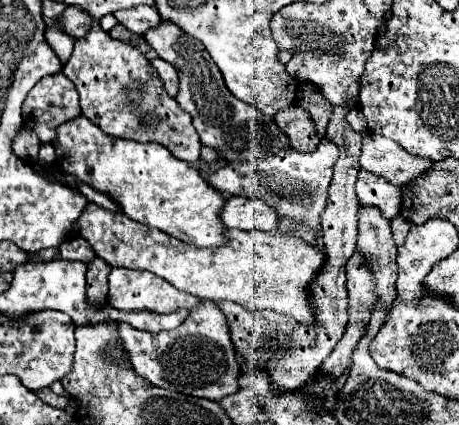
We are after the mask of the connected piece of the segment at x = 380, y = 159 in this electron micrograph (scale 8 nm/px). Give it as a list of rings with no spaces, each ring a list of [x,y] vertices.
[[[363,135],[361,169],[383,177],[391,185],[405,185],[415,175],[431,169],[433,161],[409,155],[395,141],[381,135]]]

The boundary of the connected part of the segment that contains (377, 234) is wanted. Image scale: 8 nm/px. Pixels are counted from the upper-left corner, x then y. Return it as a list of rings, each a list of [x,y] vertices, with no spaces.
[[[359,205],[357,217],[359,217],[357,251],[365,255],[365,263],[369,265],[371,275],[375,279],[375,293],[377,293],[377,297],[375,297],[373,305],[383,307],[383,313],[389,315],[389,311],[393,307],[393,301],[397,299],[397,293],[395,293],[395,283],[397,283],[397,263],[395,263],[397,245],[393,243],[393,237],[391,237],[389,219],[383,217],[379,207],[375,207],[375,205],[369,205],[369,207],[367,205]]]

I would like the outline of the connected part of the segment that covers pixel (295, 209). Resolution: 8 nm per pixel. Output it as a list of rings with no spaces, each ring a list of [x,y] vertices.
[[[323,137],[317,151],[297,153],[297,151],[279,151],[271,159],[259,159],[259,163],[229,163],[227,167],[213,173],[207,181],[215,189],[227,195],[247,195],[259,197],[269,207],[277,211],[279,217],[295,219],[309,227],[319,227],[319,215],[327,201],[327,187],[331,183],[333,165],[339,159],[339,147]]]

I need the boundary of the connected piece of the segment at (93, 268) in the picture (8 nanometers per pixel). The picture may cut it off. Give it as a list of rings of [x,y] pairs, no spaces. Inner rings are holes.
[[[95,257],[87,263],[87,295],[95,299],[95,303],[105,303],[107,299],[107,275],[111,273],[111,265],[103,263],[103,259]]]

